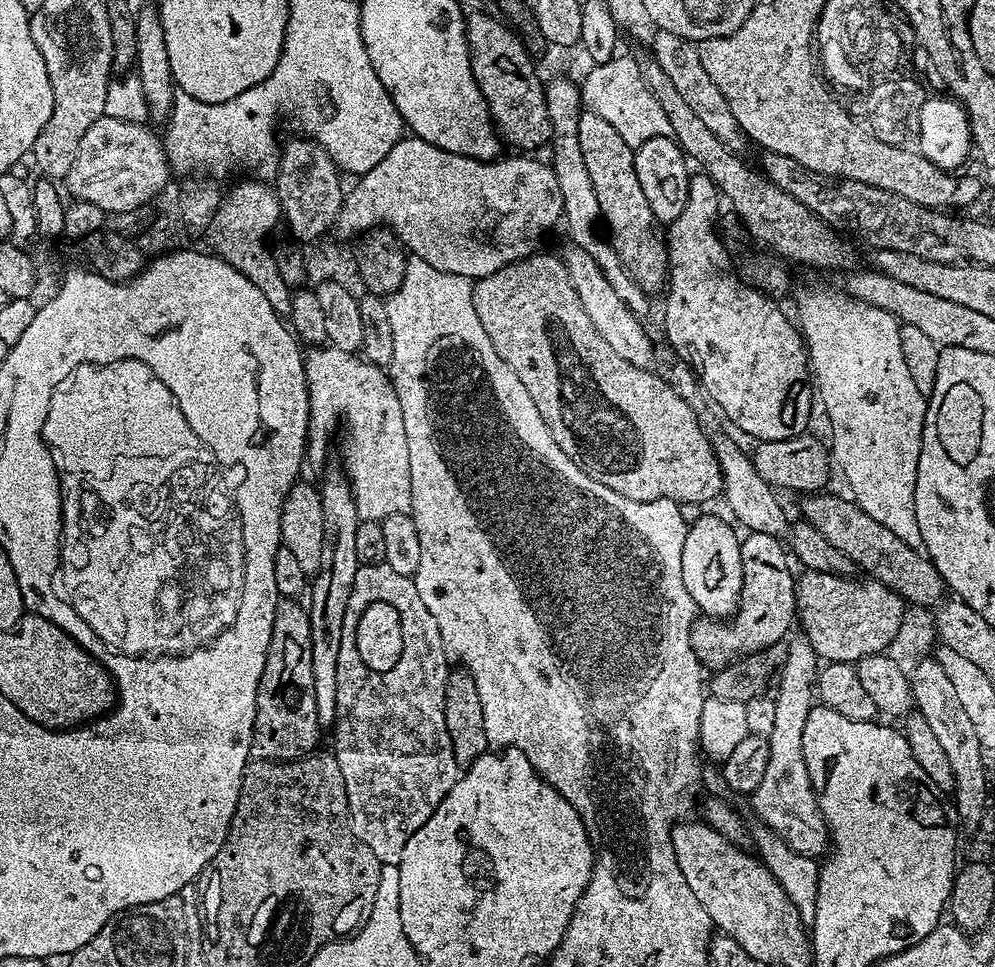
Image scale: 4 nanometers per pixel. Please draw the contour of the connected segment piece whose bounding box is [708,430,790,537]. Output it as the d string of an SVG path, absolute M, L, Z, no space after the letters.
M709 431L708 440L712 443L712 449L718 458L718 466L724 483L722 500L728 503L728 508L732 511L731 519L741 529L744 527L744 530L748 532L783 537L789 531L790 519L788 520L779 498L776 497L779 496L777 489L773 488L771 484L767 484L758 474L758 470L752 464L751 455L747 451L744 453L736 445L735 438L727 436L724 432Z

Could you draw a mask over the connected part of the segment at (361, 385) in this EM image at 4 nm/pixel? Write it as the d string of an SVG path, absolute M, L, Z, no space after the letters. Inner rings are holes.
M312 346L304 352L304 373L306 374L306 382L308 383L308 447L304 450L305 461L309 465L320 468L324 464L324 459L328 456L328 443L332 440L332 435L336 432L340 420L348 423L348 445L345 446L344 452L348 455L348 476L350 487L354 494L354 502L361 520L385 520L390 518L390 514L402 514L403 512L411 513L412 511L412 495L410 494L410 449L406 443L406 426L402 423L402 402L398 402L398 394L394 390L392 381L385 369L369 364L367 360L359 355L347 352L346 350L338 350L331 346Z

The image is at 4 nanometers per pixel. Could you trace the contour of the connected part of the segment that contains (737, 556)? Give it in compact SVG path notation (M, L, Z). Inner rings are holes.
M700 516L696 521L693 519L688 525L686 546L682 546L682 582L686 582L686 594L694 598L697 609L708 618L731 617L740 605L741 537L736 536L737 529L725 520L720 516Z

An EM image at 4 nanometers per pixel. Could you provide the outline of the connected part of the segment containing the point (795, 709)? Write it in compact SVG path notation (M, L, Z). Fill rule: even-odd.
M803 634L793 635L787 641L784 667L780 669L774 684L774 726L767 736L770 762L766 762L766 774L762 774L762 782L758 782L750 794L759 823L781 836L801 856L813 858L823 857L830 848L828 824L824 821L812 789L810 774L806 770L806 754L802 754L802 729L814 706L817 688L818 657L814 646L810 646Z

